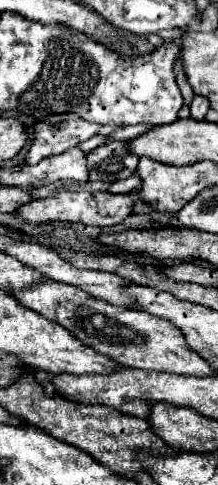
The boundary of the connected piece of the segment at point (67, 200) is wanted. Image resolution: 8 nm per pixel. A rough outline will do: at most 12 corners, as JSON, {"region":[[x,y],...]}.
{"region":[[59,191],[17,213],[33,223],[117,225],[133,193]]}

